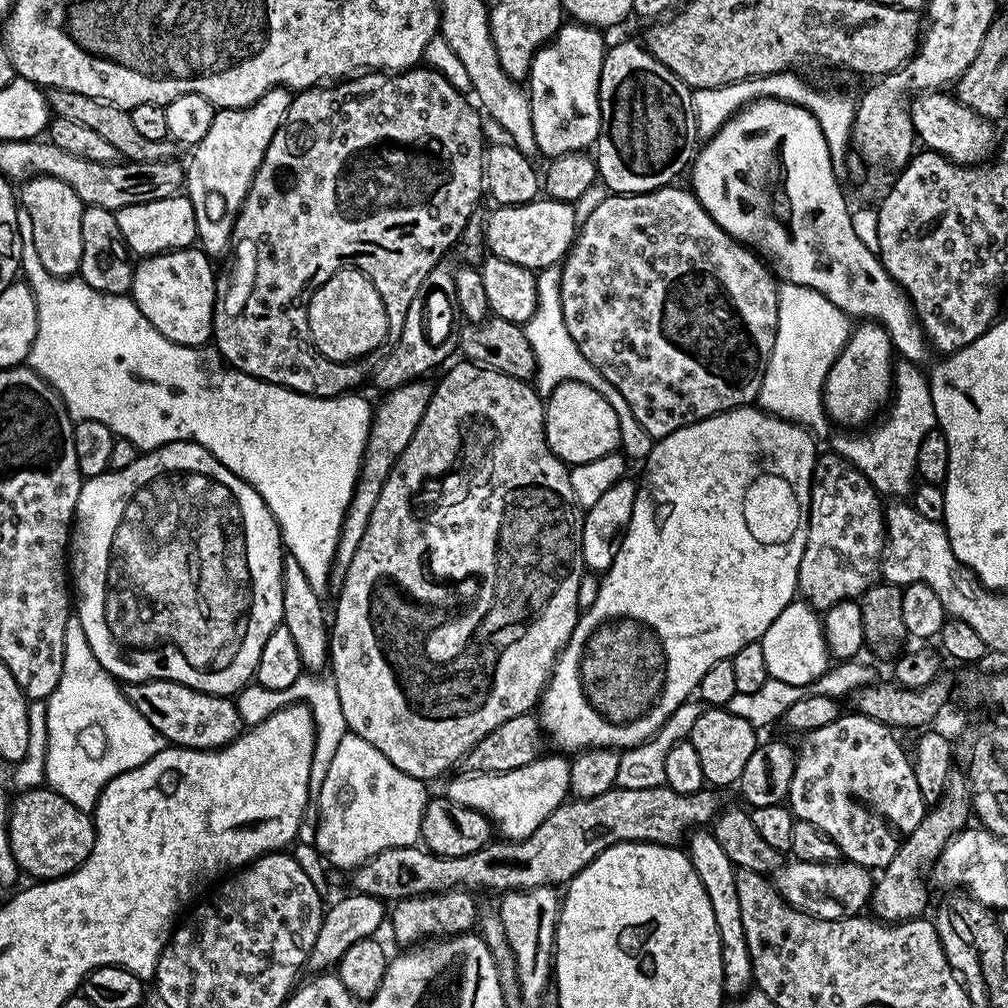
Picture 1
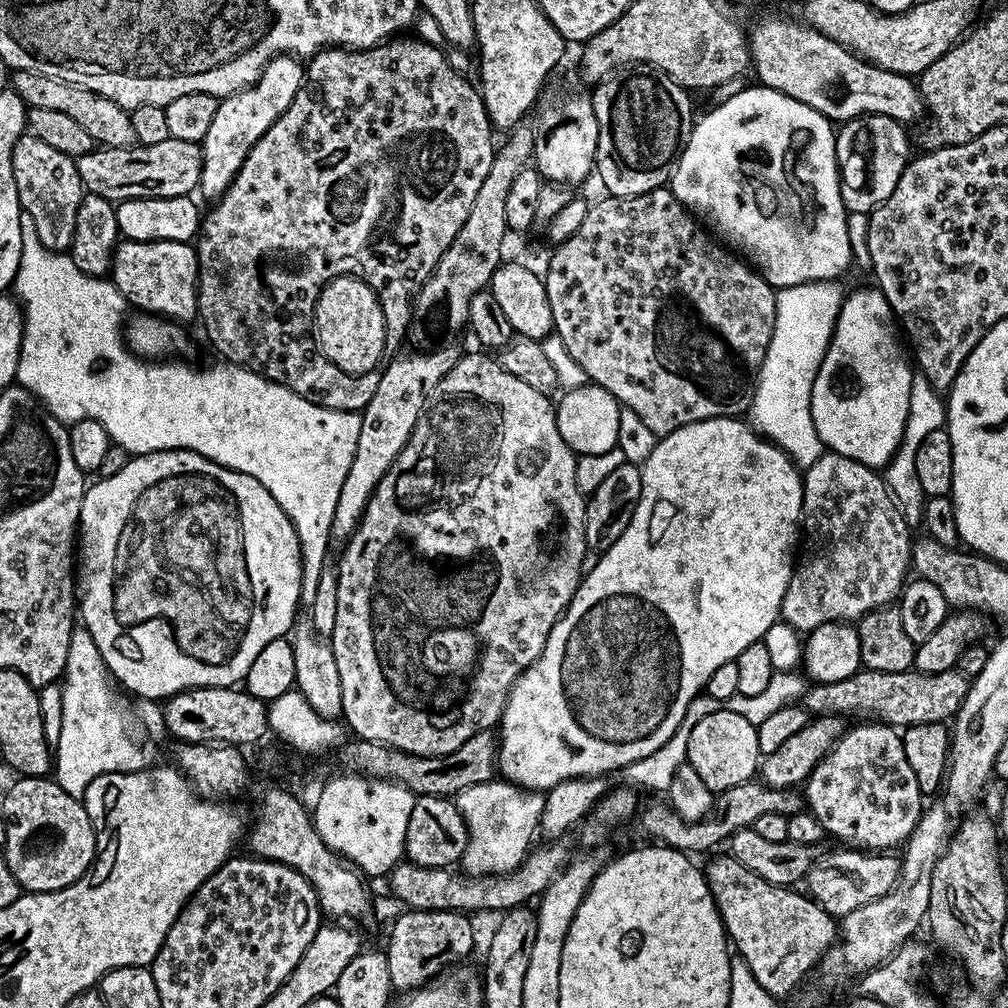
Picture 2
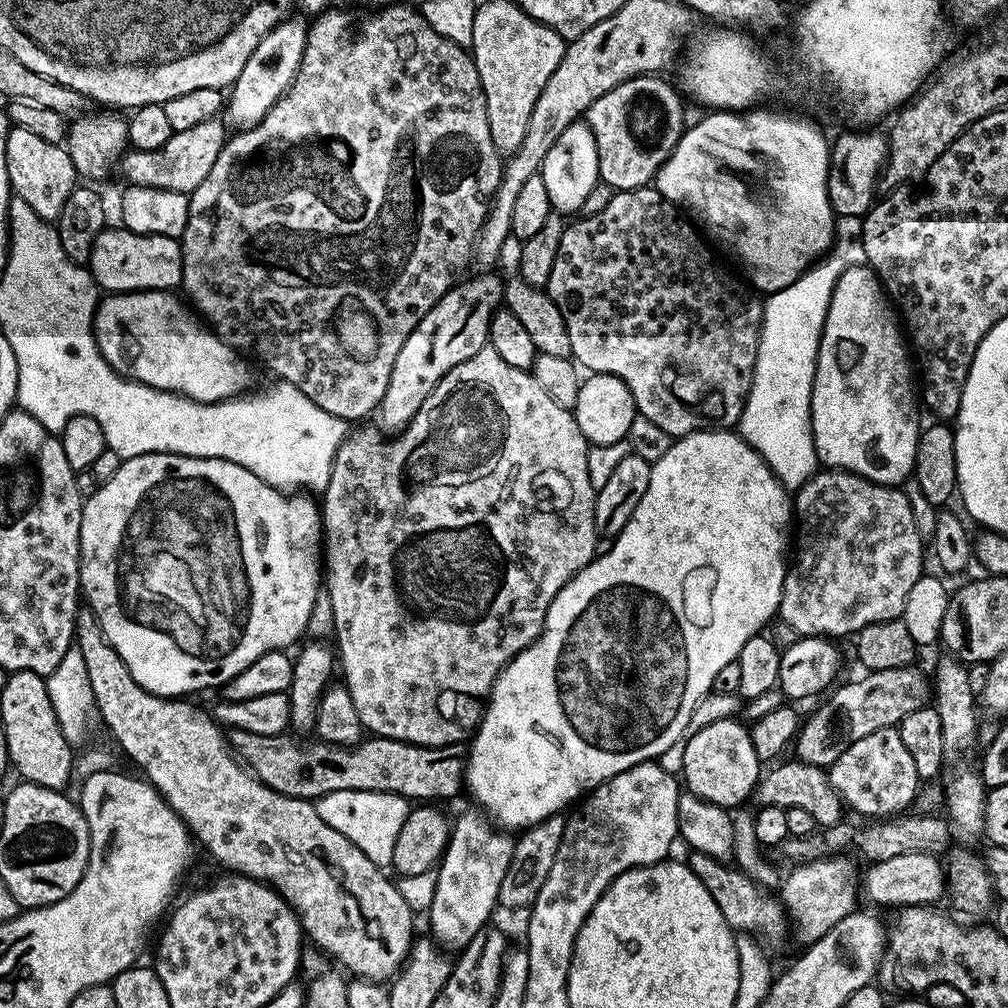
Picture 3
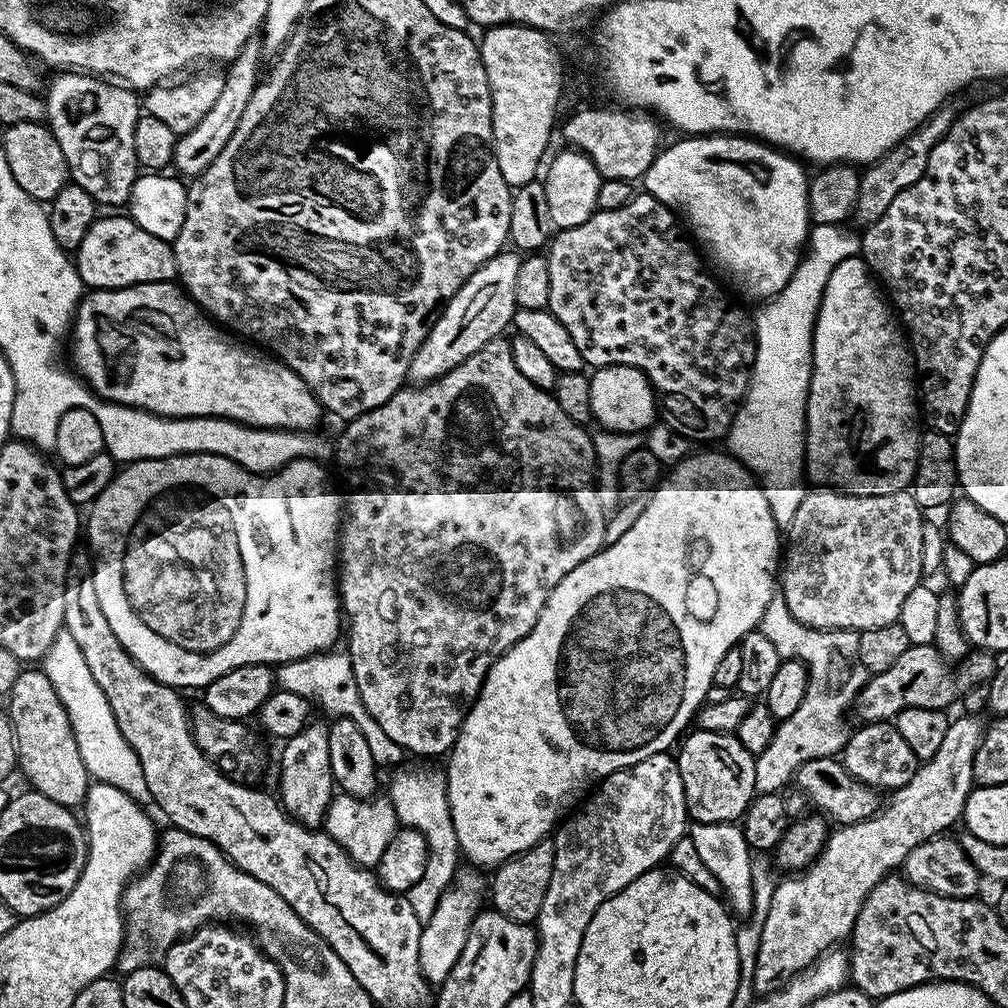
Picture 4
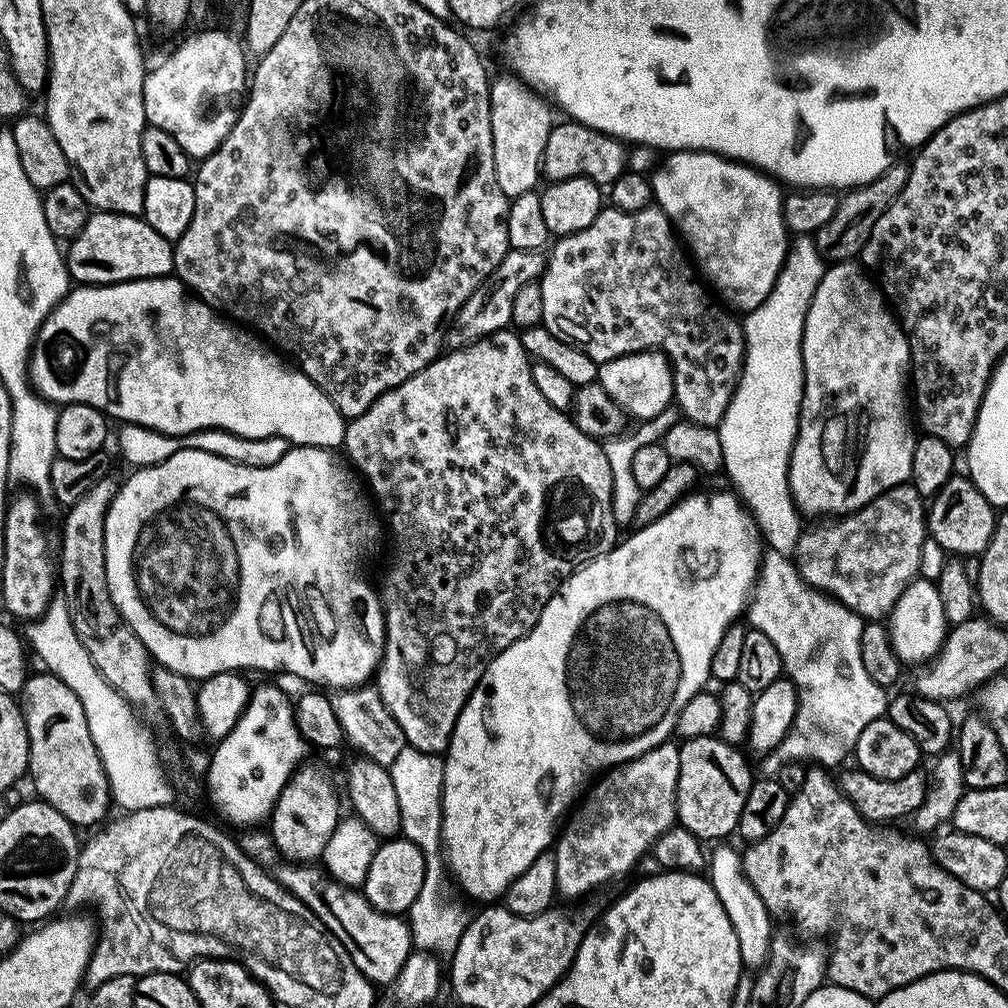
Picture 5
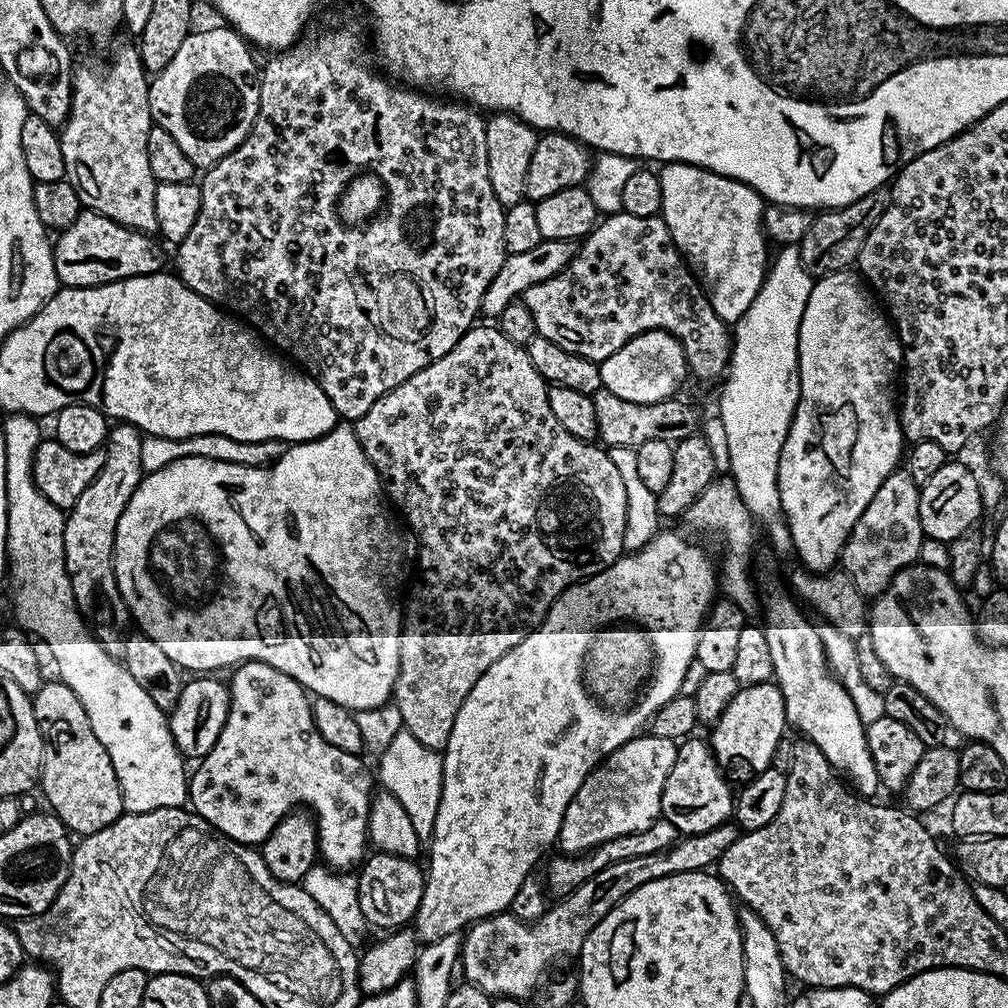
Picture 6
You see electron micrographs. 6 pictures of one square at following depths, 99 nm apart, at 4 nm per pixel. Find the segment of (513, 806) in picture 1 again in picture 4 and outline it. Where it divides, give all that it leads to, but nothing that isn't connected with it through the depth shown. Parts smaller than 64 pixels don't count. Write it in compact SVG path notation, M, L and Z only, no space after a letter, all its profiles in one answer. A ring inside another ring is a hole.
M462 866L457 869L456 877L451 887L443 892L435 907L434 914L421 927L419 936L419 966L429 985L439 986L444 984L449 977L450 970L462 954L466 946L466 938L469 937L469 928L476 920L481 908L482 896L486 894L486 880L475 867Z

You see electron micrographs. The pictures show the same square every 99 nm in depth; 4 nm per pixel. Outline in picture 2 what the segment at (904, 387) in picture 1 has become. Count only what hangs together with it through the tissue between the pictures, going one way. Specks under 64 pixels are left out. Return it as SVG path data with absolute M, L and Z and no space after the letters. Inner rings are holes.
M913 375L910 386L910 414L906 418L906 430L902 434L902 442L898 450L893 454L888 467L883 469L882 475L888 488L892 491L892 497L898 502L902 514L908 519L909 525L916 526L924 519L925 494L922 490L922 482L918 479L918 458L914 455L918 451L918 445L932 433L933 430L945 427L946 424L946 400L941 393L930 386L925 376Z

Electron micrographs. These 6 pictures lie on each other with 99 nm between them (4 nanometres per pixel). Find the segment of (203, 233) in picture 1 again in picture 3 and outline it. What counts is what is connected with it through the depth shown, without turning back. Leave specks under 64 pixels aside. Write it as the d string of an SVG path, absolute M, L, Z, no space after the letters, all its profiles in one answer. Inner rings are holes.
M285 18L280 25L272 28L266 34L266 38L262 38L262 42L258 42L254 54L250 54L250 58L246 58L246 66L242 66L242 74L238 74L235 84L231 85L230 95L226 100L226 116L228 112L229 117L227 116L227 119L229 121L232 119L234 123L240 124L236 126L257 124L268 113L270 106L274 106L274 102L278 102L278 98L283 96L294 82L294 78L298 74L298 66L302 62L302 54L306 50L309 25L307 23L303 24L300 20L292 19Z

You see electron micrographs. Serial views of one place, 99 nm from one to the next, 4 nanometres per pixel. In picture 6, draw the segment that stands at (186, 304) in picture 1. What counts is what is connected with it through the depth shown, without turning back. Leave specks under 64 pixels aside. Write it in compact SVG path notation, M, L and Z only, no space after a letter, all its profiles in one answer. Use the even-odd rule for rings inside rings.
M82 210L71 226L57 236L60 237L55 237L52 249L54 270L57 281L66 288L94 288L115 280L149 276L165 267L159 239L146 232L135 232L97 212Z

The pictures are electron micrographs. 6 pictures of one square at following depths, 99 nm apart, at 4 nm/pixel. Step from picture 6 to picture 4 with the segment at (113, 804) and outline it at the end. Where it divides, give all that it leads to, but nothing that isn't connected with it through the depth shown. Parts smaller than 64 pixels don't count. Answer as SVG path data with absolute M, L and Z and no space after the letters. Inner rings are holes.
M39 667L29 668L32 668L29 672L28 669L21 671L6 697L6 711L16 735L18 768L24 771L35 791L58 802L63 808L75 809L88 797L90 777L82 762L82 754L78 754L78 742L74 738L66 706L62 706L62 698L58 698L58 690L50 686L50 678L46 678Z

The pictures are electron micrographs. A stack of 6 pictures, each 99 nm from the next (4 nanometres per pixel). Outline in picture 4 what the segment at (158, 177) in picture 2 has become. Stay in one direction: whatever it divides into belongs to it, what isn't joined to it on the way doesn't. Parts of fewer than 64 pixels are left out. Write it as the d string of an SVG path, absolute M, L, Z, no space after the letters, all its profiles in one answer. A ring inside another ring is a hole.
M256 38L248 40L235 60L227 65L228 72L226 71L224 76L222 94L218 94L214 106L210 106L210 114L206 114L206 118L202 118L202 122L198 122L198 126L194 126L194 130L183 133L177 139L172 164L174 168L177 168L175 171L181 177L195 178L203 174L206 166L210 166L210 162L214 162L214 158L218 158L218 154L222 154L226 142L230 142L230 138L238 126L238 121L242 119L242 110L246 110L246 102L250 102L256 85L261 79L260 56L262 57L261 41Z

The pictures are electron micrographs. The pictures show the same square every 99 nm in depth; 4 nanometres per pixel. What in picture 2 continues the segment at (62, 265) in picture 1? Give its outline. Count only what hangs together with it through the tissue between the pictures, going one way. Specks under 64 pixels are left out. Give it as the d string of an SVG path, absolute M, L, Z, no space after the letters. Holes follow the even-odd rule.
M25 134L12 151L12 169L16 199L20 201L23 215L34 222L38 242L42 242L46 250L67 253L72 247L78 206L86 195L77 161L62 154L62 150L54 150L54 146L42 142L42 138Z

